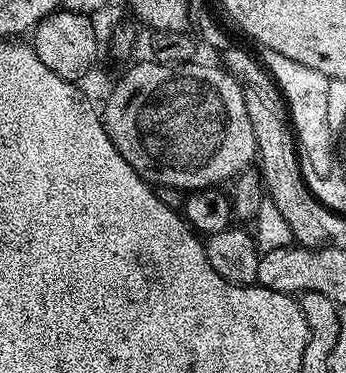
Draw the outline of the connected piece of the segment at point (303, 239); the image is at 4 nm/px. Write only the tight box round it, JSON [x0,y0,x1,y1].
[245,89,327,249]

